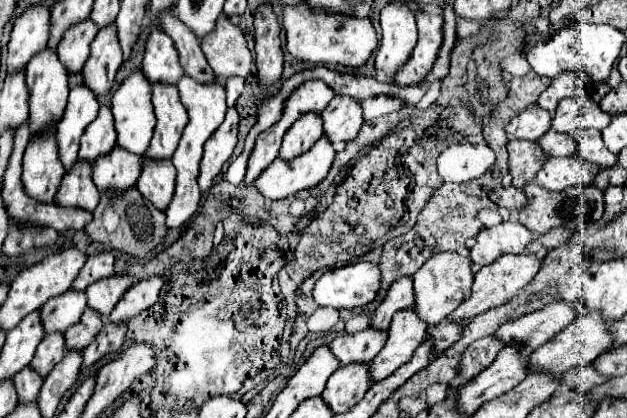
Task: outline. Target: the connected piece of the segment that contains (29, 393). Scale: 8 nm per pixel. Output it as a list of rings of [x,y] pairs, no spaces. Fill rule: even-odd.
[[[32,366],[24,368],[24,372],[16,374],[16,390],[18,390],[18,400],[20,402],[34,402],[38,398],[38,392],[42,388],[42,378],[38,376],[36,370],[32,370]]]

